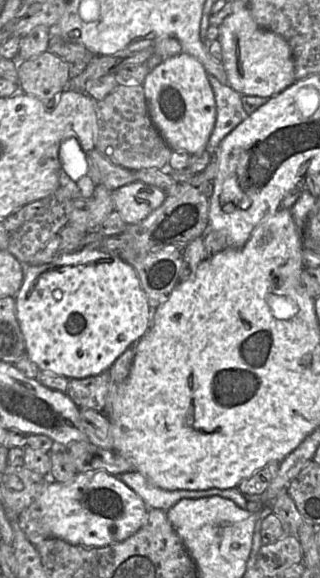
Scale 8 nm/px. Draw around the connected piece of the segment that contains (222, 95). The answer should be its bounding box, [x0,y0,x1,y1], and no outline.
[206,74,249,154]

